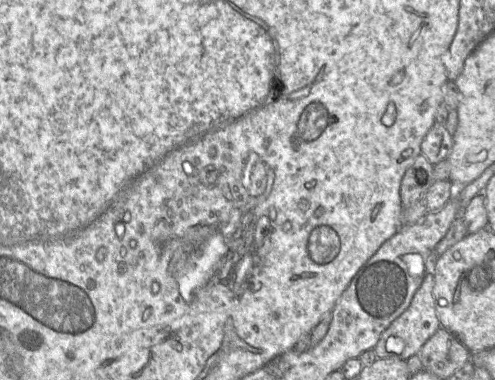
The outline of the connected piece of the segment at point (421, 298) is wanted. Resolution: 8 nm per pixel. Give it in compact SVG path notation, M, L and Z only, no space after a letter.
M428 272L415 292L408 308L381 334L373 349L377 358L397 358L400 360L407 360L418 354L422 346L440 328L440 322L437 317L435 300L433 297L433 287L434 274L433 272Z

